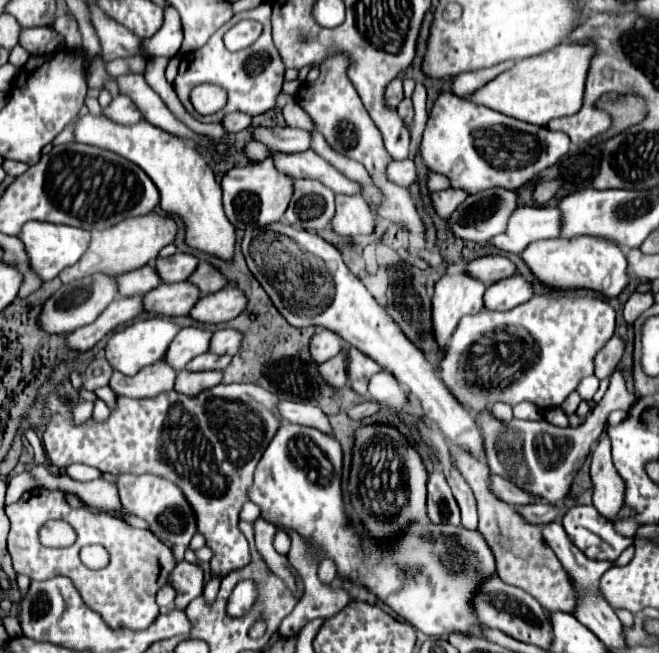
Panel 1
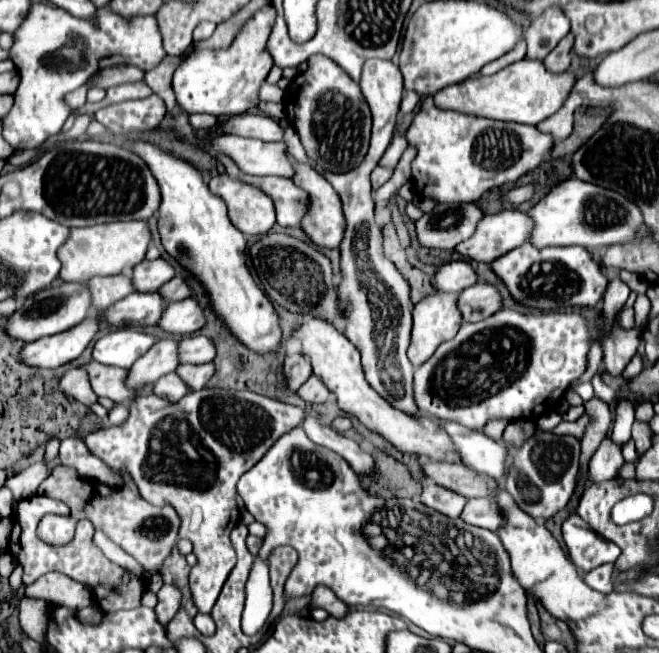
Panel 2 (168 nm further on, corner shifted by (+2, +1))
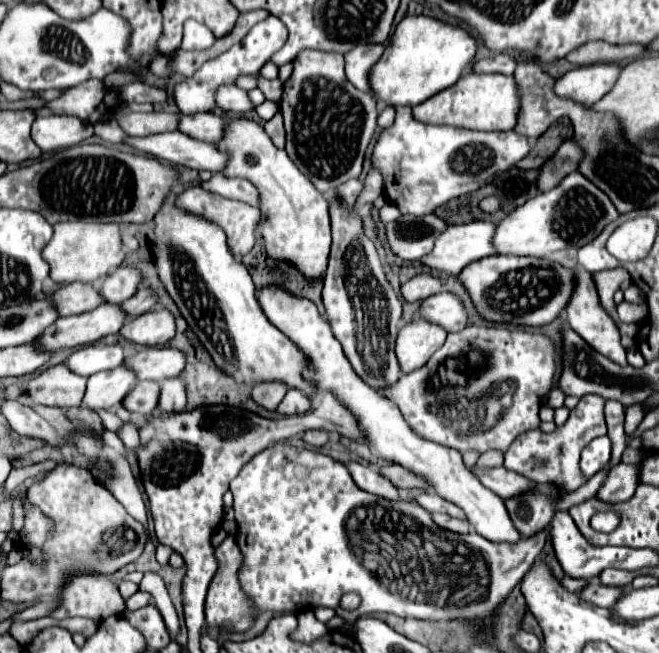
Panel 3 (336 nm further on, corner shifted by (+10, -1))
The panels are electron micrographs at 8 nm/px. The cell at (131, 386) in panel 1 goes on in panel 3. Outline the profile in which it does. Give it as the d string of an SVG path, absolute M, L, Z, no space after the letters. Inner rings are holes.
M58 364L30 378L24 386L24 392L28 398L32 398L34 406L68 408L80 406L84 386L86 386L84 376L72 374L66 366Z

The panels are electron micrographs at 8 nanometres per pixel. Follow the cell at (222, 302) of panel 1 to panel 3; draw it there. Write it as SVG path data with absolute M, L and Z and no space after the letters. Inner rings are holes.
M154 308L144 316L128 320L118 332L122 338L142 346L164 346L174 338L174 318L164 308Z

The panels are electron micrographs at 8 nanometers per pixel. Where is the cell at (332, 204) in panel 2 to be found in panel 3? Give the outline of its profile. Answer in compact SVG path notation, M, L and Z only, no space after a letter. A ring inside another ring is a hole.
M248 118L228 120L224 136L216 144L220 152L228 154L226 166L220 170L228 178L244 178L252 182L260 194L262 220L258 234L262 236L266 254L272 260L284 260L292 264L310 282L322 280L330 256L330 218L328 200L300 174L300 170L290 162L286 150L272 144L270 136Z

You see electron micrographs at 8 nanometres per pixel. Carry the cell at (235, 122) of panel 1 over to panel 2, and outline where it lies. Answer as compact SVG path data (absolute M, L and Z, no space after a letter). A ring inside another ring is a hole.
M190 114L190 124L194 128L204 128L204 130L212 130L218 124L218 116L212 114Z

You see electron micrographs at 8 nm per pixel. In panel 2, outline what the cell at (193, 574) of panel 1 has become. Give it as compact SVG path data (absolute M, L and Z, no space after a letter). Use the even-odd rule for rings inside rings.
M164 584L158 592L158 606L156 606L156 614L160 614L160 622L168 624L178 608L182 606L182 592L176 584Z

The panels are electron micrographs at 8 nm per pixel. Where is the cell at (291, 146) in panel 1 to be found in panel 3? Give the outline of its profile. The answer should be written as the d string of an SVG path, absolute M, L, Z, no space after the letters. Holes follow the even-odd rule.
M202 112L202 114L192 114L192 116L180 114L178 130L196 140L216 144L218 138L222 138L222 134L224 134L224 124L226 124L224 118L220 118L212 112Z

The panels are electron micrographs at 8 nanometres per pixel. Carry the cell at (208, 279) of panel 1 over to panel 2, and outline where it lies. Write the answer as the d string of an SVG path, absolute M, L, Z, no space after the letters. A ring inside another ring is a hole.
M174 276L168 284L164 284L164 288L160 288L160 292L164 292L164 296L168 296L168 302L186 300L192 294L192 290L190 290L188 282L184 280L184 276Z

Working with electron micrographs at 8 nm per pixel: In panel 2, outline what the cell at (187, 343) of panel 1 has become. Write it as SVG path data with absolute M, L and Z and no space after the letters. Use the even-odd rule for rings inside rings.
M178 338L158 340L144 356L140 356L140 360L136 360L134 368L130 368L132 376L128 376L128 380L132 380L132 384L154 384L158 378L174 372L180 364L178 346Z

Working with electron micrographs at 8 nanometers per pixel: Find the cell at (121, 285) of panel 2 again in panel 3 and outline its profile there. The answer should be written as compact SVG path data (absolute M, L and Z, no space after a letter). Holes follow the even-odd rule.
M72 282L62 288L58 288L52 296L52 306L60 316L72 316L72 314L84 314L88 310L94 310L96 306L104 304L104 300L98 296L98 290L90 284Z

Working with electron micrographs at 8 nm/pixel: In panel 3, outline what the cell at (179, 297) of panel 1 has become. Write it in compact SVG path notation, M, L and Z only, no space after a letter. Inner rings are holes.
M102 304L96 310L58 318L52 326L48 326L36 340L34 346L46 352L58 352L62 348L78 348L84 344L92 344L108 334L118 334L120 326L124 326L126 314L120 306Z

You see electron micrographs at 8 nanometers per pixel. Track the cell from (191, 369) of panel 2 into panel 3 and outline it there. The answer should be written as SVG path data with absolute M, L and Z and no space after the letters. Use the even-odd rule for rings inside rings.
M170 378L158 384L160 396L158 396L158 412L182 412L186 408L186 394L184 394L184 380L182 378Z

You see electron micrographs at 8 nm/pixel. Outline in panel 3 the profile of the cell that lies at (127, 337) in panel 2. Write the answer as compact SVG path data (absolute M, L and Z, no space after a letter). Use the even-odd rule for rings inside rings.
M90 344L84 346L76 352L72 352L66 360L64 366L72 370L74 374L80 376L92 376L102 370L112 370L118 368L124 360L124 352L120 346L108 346L108 344Z

